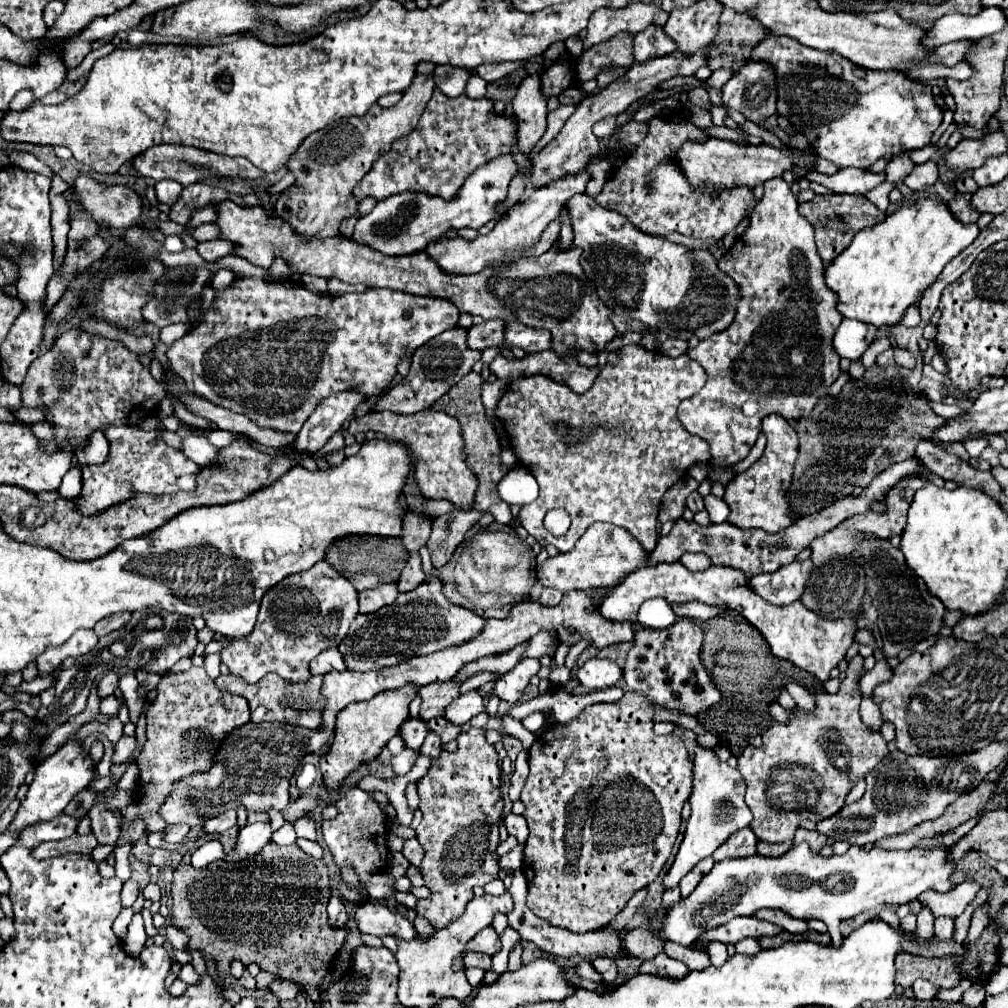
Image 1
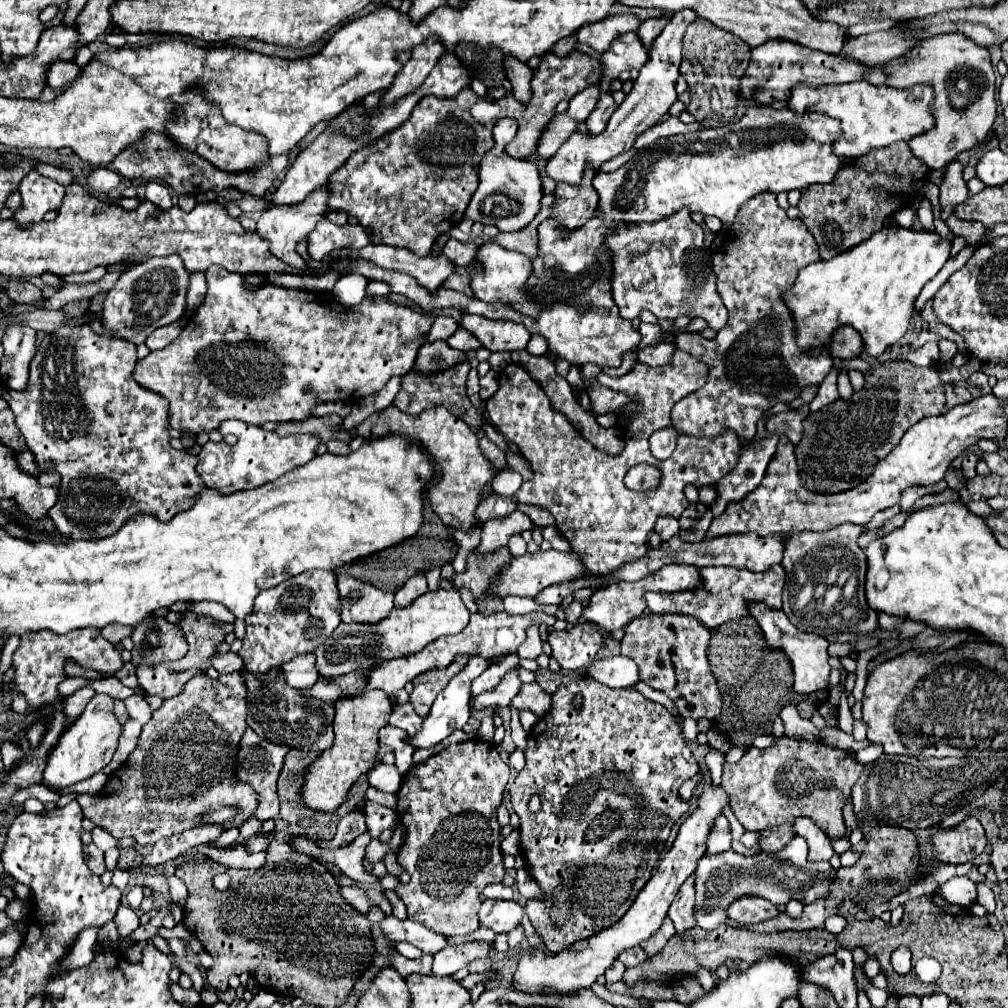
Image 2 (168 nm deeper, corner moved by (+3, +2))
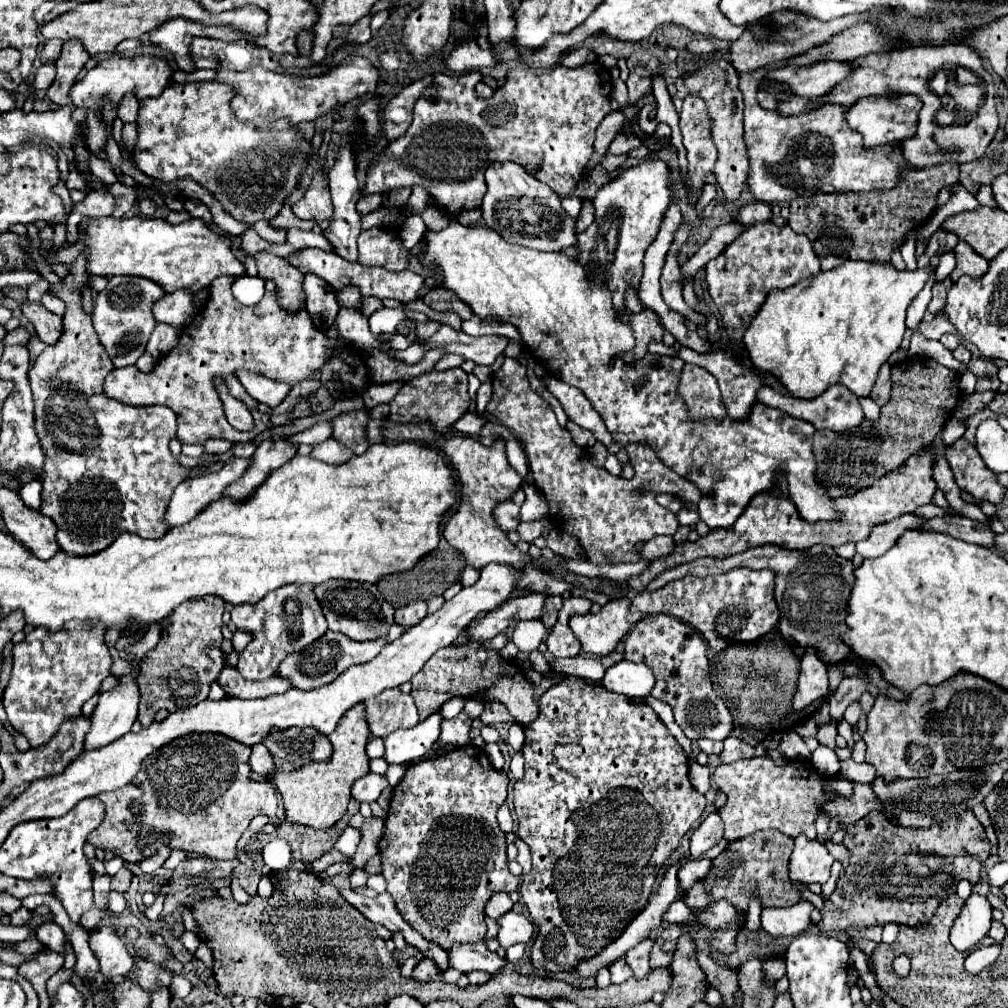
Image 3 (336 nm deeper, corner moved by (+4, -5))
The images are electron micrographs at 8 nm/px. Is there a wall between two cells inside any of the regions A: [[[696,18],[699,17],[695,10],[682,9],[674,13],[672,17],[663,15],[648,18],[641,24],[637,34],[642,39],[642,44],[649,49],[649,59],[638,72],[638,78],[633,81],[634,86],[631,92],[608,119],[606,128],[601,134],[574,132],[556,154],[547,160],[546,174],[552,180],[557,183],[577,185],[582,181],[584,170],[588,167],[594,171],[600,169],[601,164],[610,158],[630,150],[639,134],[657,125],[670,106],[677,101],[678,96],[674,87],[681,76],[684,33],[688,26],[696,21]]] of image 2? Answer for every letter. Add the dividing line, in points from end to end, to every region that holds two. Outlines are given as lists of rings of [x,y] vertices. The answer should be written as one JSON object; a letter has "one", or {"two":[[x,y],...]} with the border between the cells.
{"A":{"two":[[671,17],[650,43],[649,48]]}}

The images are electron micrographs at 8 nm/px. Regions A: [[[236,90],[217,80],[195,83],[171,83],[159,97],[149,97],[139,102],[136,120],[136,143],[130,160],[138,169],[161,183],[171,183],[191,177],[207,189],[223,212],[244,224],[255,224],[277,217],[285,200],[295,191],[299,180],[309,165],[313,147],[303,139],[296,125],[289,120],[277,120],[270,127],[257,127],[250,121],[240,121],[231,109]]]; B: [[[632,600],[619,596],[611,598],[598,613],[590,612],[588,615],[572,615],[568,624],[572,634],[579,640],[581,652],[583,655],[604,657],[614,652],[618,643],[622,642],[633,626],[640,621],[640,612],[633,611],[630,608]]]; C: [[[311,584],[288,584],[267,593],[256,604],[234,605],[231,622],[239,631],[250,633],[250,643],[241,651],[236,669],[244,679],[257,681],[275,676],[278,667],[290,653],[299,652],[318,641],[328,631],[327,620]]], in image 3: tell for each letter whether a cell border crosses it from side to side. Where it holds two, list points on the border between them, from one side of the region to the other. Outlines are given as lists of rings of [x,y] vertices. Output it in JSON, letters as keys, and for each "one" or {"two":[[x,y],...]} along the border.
{"A":"one","B":"one","C":"one"}

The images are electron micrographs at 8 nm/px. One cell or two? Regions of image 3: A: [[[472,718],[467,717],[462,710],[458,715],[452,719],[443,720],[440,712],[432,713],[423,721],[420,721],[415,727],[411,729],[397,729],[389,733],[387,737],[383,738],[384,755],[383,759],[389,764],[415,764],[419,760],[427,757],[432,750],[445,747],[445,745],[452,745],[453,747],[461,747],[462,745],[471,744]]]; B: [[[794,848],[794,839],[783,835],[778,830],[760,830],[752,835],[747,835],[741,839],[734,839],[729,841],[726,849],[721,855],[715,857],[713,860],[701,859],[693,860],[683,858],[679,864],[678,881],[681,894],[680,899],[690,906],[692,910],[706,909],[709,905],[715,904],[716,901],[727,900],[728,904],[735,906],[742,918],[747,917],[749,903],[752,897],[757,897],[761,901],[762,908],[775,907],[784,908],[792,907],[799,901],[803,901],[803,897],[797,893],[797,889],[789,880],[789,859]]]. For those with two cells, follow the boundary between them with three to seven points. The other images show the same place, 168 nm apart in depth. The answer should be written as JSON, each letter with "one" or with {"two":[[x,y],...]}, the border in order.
{"A":{"two":[[444,720],[439,728],[438,738],[431,746],[432,749]]},"B":{"two":[[711,860],[709,870],[683,893]]}}

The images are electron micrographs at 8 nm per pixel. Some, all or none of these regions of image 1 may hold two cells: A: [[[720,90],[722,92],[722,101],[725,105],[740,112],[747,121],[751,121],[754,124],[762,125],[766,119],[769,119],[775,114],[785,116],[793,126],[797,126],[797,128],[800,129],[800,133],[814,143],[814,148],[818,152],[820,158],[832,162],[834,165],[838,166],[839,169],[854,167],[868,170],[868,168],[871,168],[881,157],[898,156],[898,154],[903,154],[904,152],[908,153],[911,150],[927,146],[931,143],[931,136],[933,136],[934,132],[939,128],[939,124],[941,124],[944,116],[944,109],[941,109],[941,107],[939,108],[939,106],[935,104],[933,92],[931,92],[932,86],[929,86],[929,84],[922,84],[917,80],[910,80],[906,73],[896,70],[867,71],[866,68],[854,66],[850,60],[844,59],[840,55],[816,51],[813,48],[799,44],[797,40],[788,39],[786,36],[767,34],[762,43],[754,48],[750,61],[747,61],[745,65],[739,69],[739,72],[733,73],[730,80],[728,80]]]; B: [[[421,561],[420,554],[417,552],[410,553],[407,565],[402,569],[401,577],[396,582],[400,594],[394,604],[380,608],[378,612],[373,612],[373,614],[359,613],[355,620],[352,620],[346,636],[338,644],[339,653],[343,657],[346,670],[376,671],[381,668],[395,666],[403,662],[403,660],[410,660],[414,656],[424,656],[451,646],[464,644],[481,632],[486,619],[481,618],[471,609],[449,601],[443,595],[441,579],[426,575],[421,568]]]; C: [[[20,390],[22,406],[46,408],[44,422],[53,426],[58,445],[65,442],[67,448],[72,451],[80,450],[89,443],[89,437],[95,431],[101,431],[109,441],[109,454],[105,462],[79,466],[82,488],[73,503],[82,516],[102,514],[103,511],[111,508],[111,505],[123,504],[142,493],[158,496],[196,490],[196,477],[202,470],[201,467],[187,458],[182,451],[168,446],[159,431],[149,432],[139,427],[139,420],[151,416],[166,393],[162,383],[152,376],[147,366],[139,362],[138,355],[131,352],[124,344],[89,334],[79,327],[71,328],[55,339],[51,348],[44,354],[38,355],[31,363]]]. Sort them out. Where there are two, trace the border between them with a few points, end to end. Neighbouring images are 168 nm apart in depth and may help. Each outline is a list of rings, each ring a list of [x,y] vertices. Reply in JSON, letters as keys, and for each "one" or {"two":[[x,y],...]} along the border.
{"A":{"two":[[750,60],[766,61],[774,69],[777,113]]},"B":{"two":[[428,575],[425,581],[413,590],[400,593]]},"C":"one"}

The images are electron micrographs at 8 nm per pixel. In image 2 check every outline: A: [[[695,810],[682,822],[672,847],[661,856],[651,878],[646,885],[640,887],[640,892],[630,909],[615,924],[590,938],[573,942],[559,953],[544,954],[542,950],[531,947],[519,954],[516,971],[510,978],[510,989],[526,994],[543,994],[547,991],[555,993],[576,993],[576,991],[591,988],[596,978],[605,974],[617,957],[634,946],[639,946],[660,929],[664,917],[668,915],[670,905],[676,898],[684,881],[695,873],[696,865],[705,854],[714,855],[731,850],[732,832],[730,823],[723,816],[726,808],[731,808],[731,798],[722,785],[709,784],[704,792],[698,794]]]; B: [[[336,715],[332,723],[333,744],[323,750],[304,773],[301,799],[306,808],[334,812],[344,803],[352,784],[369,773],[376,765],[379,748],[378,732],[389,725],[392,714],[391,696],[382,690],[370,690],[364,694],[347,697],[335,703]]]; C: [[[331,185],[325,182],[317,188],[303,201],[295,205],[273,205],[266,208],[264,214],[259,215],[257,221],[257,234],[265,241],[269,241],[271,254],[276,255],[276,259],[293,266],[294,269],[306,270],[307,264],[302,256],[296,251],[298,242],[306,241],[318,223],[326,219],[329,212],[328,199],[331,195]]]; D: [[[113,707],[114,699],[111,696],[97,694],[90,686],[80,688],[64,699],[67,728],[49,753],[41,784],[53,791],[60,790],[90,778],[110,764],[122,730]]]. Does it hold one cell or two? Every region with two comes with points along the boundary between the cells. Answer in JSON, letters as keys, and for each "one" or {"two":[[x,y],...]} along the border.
{"A":{"two":[[722,815],[712,823],[711,832],[706,842],[706,853]]},"B":"one","C":"one","D":{"two":[[97,694],[85,705],[69,726]]}}

